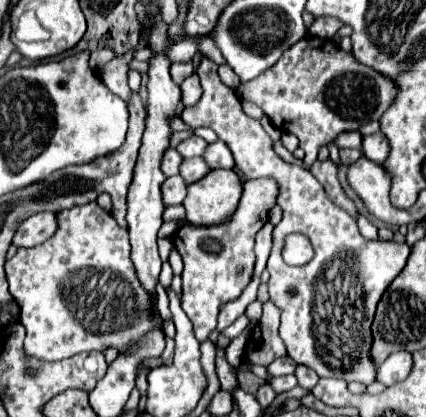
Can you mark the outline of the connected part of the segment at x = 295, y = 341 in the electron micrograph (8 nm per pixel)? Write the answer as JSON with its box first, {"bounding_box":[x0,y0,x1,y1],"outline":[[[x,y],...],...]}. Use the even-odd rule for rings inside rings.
{"bounding_box":[180,56,410,384],"outline":[[[202,56],[196,74],[204,88],[204,96],[194,108],[184,108],[180,118],[192,130],[202,126],[212,128],[220,140],[230,146],[236,168],[246,180],[274,178],[280,184],[278,204],[284,210],[284,218],[274,226],[274,246],[266,268],[270,270],[270,300],[282,310],[280,336],[288,348],[288,356],[318,372],[320,378],[342,378],[346,382],[358,380],[364,384],[374,382],[376,368],[370,358],[370,326],[374,310],[388,284],[406,266],[410,246],[394,240],[366,240],[358,232],[356,218],[336,206],[308,170],[276,156],[272,138],[264,132],[262,124],[244,114],[238,94],[218,78],[218,64],[208,56]],[[288,232],[302,232],[312,240],[316,252],[312,262],[304,266],[288,266],[282,260],[282,246]],[[290,288],[296,288],[296,294],[290,294]]]}

